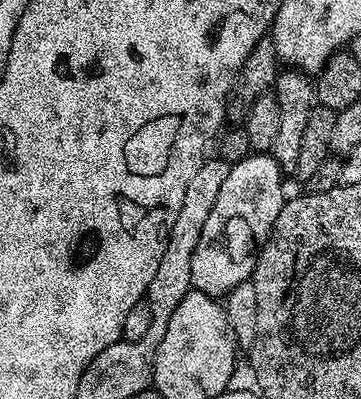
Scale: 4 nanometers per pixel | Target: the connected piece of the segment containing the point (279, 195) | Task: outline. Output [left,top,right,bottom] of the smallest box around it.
[190,151,286,299]

